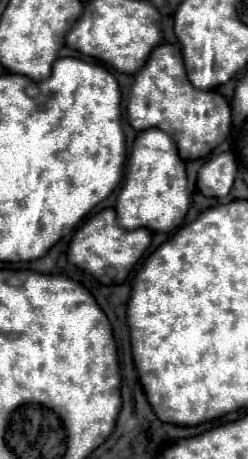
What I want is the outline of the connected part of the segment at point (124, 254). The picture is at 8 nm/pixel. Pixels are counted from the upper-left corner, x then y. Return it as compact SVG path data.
M103 209L95 213L93 217L89 217L75 231L71 245L69 245L69 261L77 265L79 269L91 273L105 285L123 283L129 277L133 265L141 259L141 255L149 247L149 243L151 243L151 233L147 229L135 229L135 231L121 229L115 221L115 211Z

